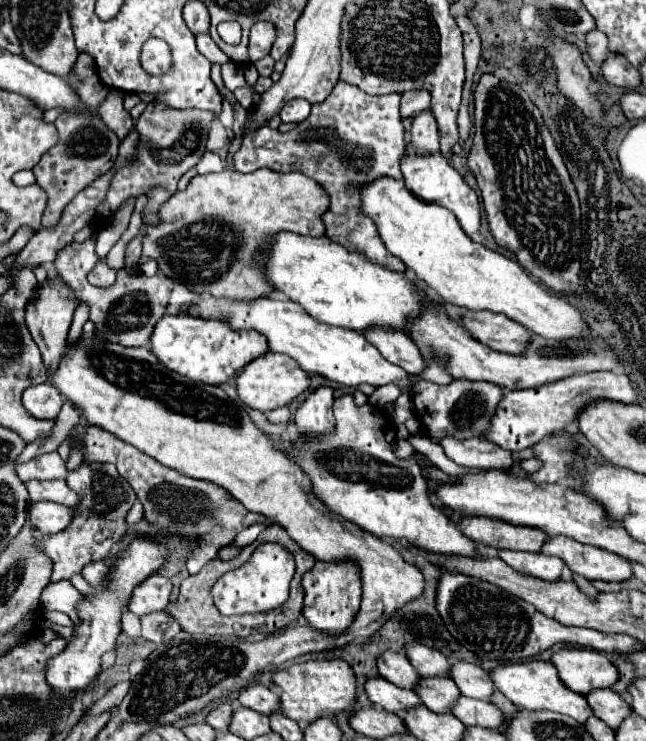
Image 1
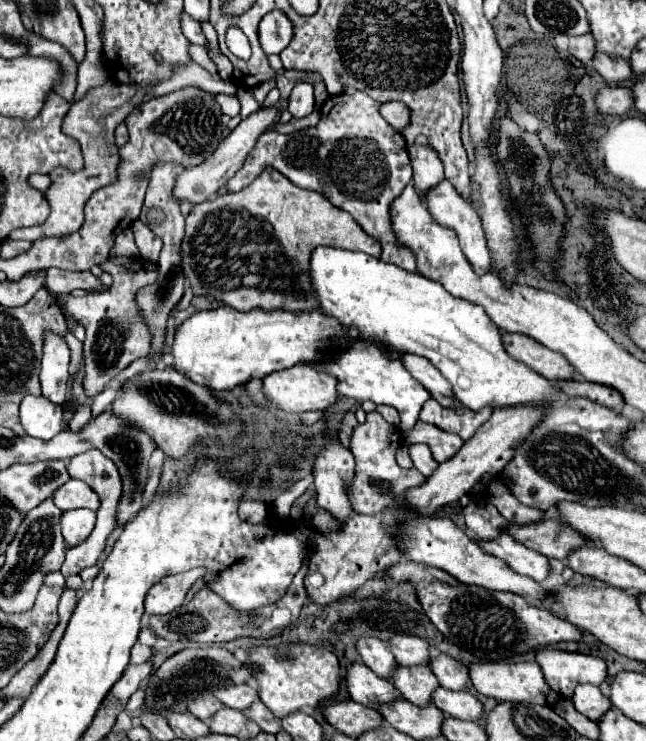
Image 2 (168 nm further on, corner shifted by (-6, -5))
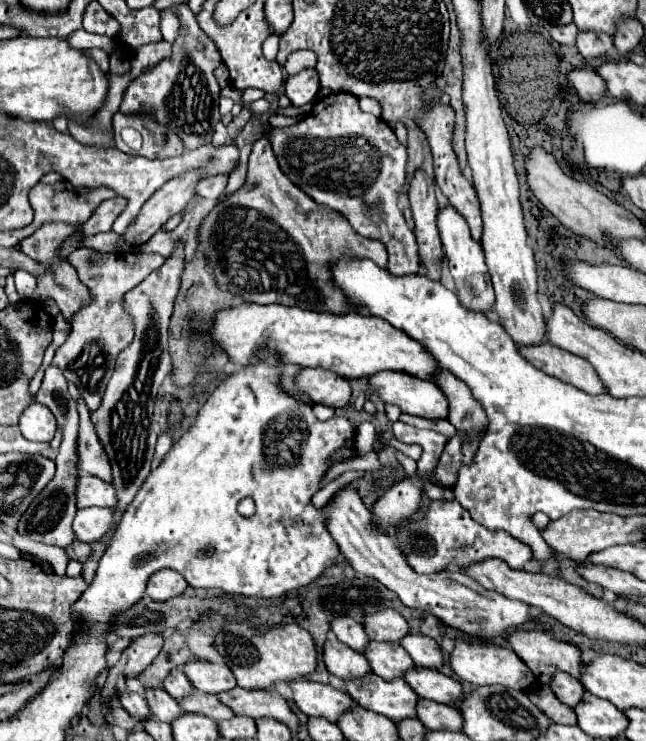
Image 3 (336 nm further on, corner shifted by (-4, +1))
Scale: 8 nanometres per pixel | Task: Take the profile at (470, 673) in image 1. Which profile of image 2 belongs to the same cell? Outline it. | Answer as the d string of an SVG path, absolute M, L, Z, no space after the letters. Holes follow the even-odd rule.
M440 654L440 656L432 658L430 668L438 676L438 682L440 682L442 688L464 692L464 690L470 690L470 686L472 686L468 666L460 664L458 660L454 660L446 654Z

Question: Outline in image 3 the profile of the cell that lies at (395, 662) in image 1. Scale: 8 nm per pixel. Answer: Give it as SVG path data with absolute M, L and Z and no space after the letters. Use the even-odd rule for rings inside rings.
M338 616L338 618L334 618L330 630L334 632L334 636L336 636L340 642L348 644L352 650L356 650L356 652L360 652L360 654L362 654L364 646L368 644L368 636L364 634L364 626L358 624L356 620L348 618L348 616Z

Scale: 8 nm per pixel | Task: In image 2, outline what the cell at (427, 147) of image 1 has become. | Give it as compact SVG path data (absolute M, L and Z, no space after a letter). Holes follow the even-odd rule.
M412 144L408 154L414 168L414 186L420 194L444 178L444 166L438 152L430 144Z

